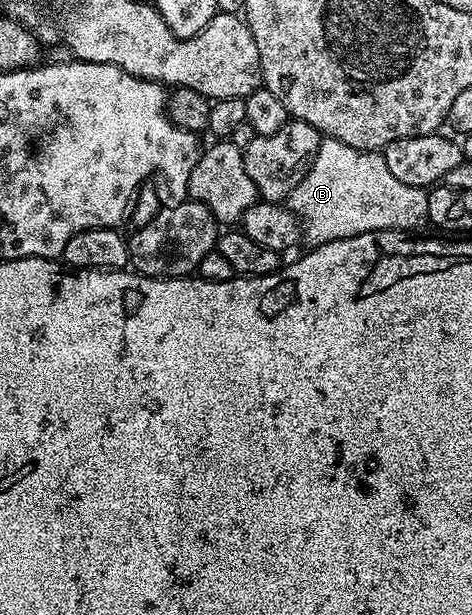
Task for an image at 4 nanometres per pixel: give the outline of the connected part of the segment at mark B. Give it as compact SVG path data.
M322 137L319 152L303 180L295 184L289 194L287 205L289 211L301 223L304 241L313 246L322 246L331 240L343 240L351 236L359 236L363 232L379 232L380 230L416 231L416 226L425 226L428 193L422 187L403 184L387 168L384 153L371 150L356 150L334 138Z

